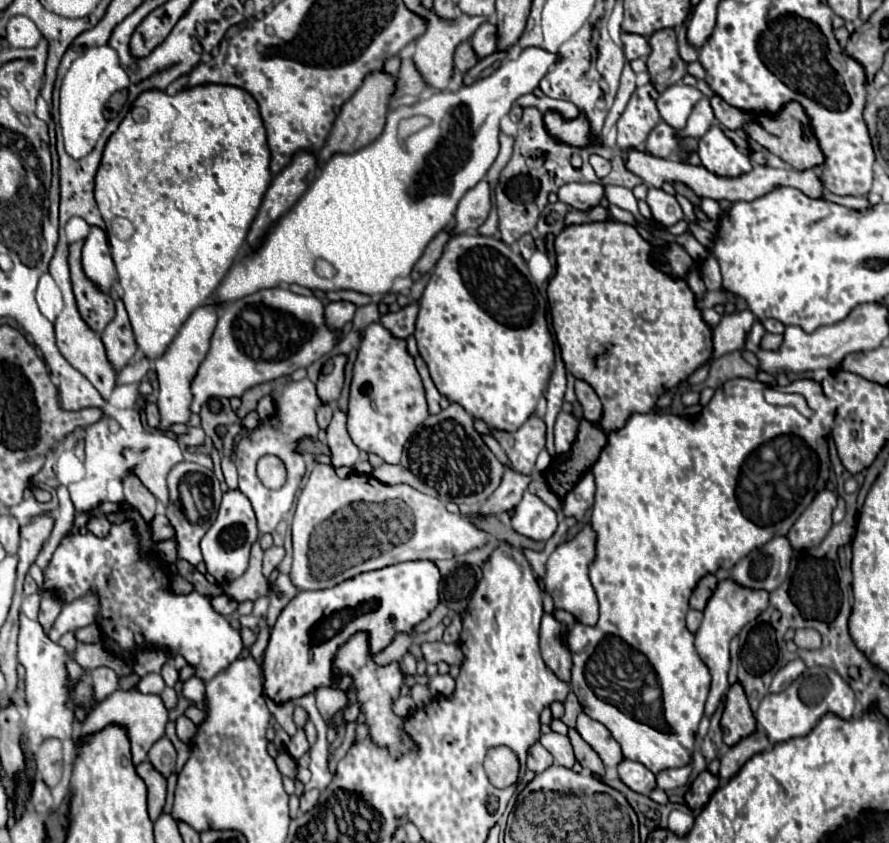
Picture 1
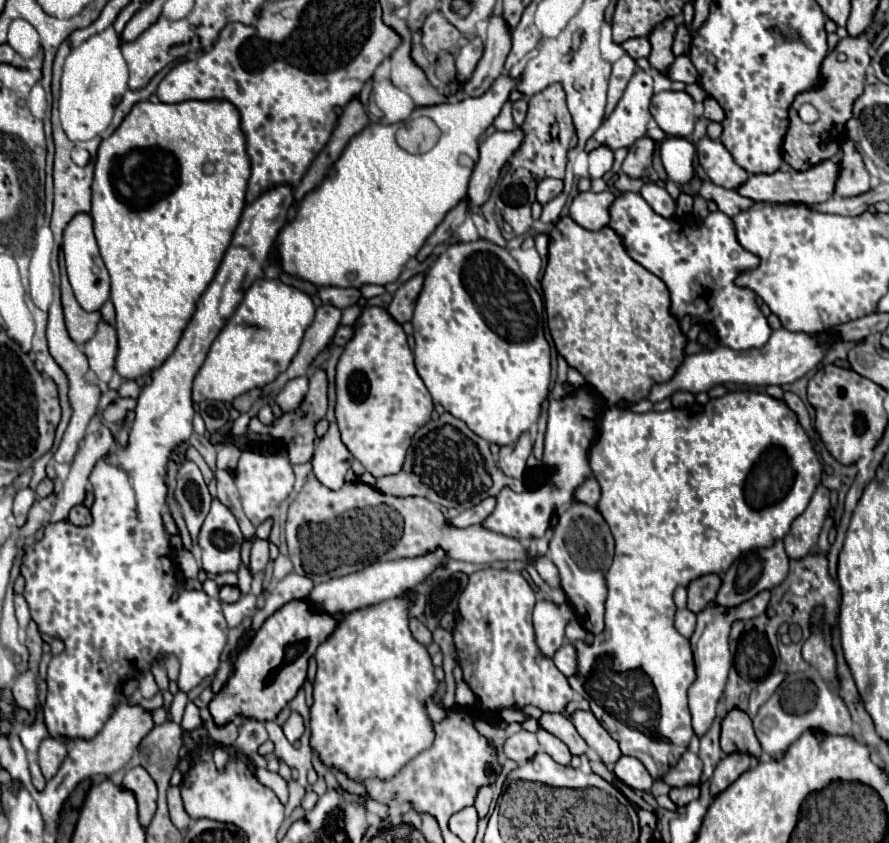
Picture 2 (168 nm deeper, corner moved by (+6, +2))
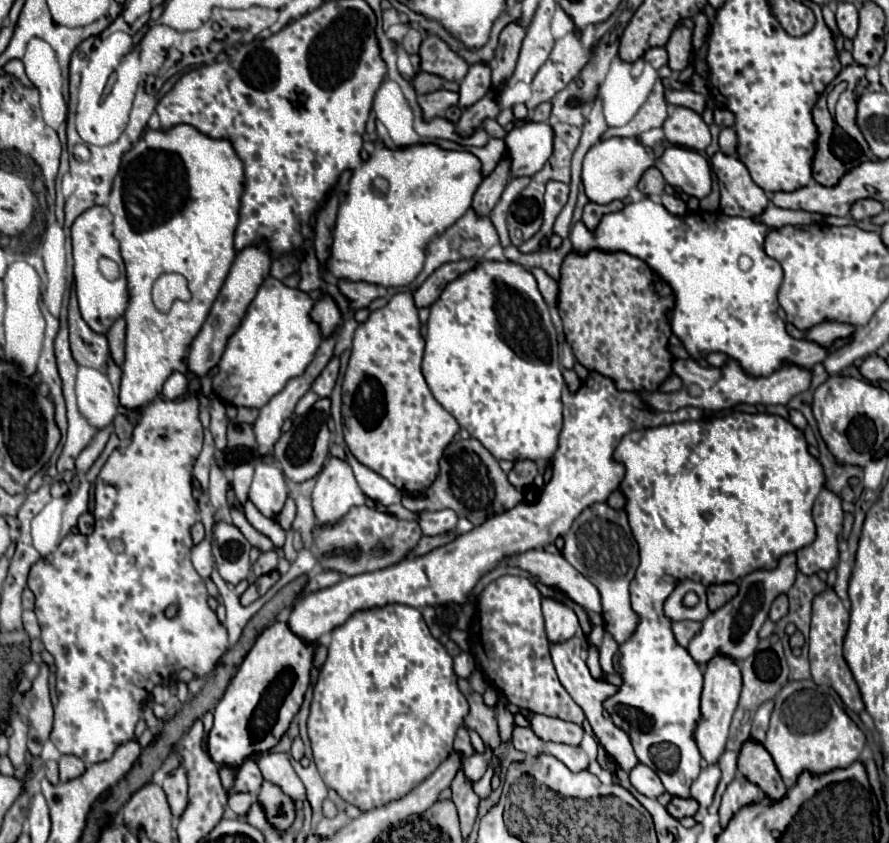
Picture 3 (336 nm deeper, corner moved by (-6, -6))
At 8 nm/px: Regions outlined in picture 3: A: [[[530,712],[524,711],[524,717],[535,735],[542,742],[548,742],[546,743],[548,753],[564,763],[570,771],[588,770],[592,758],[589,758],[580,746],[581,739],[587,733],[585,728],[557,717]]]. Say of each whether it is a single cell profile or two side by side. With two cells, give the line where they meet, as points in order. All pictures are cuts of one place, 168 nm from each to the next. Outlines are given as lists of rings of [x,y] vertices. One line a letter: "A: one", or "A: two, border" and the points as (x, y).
A: two, border (548, 742), (561, 742), (579, 746)

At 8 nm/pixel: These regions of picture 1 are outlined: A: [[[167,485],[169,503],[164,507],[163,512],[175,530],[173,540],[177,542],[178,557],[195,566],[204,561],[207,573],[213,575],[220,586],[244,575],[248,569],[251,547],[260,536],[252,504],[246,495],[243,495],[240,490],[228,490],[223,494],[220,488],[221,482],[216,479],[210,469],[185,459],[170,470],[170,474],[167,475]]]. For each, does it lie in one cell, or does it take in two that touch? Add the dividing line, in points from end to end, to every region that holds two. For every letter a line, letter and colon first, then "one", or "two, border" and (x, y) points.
A: two, border (223, 494), (219, 506), (213, 515), (212, 522), (199, 542), (203, 560)

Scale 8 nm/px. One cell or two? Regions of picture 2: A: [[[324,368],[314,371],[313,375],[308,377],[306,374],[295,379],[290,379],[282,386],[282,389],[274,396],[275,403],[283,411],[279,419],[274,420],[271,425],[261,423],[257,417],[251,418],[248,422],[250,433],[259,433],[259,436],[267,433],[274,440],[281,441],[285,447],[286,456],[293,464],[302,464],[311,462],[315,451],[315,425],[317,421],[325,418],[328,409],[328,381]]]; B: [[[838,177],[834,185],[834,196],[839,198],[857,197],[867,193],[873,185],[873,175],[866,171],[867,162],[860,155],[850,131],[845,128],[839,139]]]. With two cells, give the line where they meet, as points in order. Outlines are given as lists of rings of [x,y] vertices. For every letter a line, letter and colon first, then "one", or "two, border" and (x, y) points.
A: two, border (309, 377), (307, 391), (299, 407), (294, 411), (283, 414)
B: one

